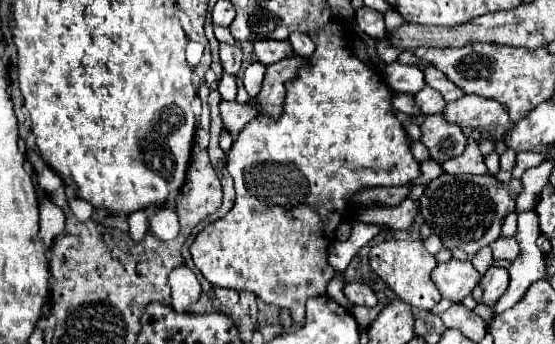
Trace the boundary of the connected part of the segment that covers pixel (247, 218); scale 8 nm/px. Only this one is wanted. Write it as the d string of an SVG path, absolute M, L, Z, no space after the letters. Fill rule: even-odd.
M330 19L330 23L320 29L316 35L310 33L310 37L316 41L316 51L306 57L304 65L300 67L298 75L294 81L286 83L286 101L284 101L284 113L278 121L270 121L268 117L256 117L254 121L250 121L250 125L246 125L240 135L236 137L232 149L228 151L228 173L234 179L234 189L236 189L236 201L234 207L218 221L206 225L194 239L192 247L190 247L190 255L194 259L194 265L198 267L198 271L216 287L228 287L228 289L238 289L238 291L250 291L256 293L256 297L260 297L264 303L268 305L276 305L282 309L292 311L294 321L302 323L304 321L304 305L310 297L322 297L326 295L326 285L330 283L334 269L328 265L326 261L326 251L322 251L322 241L332 241L334 239L334 229L336 225L342 221L346 212L354 211L351 208L346 209L348 197L360 189L360 187L394 187L394 185L406 185L410 179L416 179L420 175L420 167L418 161L414 159L412 151L410 151L410 141L406 137L406 131L402 127L402 123L396 119L394 115L394 107L392 107L392 97L396 91L392 91L386 83L380 71L368 67L354 51L350 39L348 39L348 31L342 23L338 23L336 19Z

